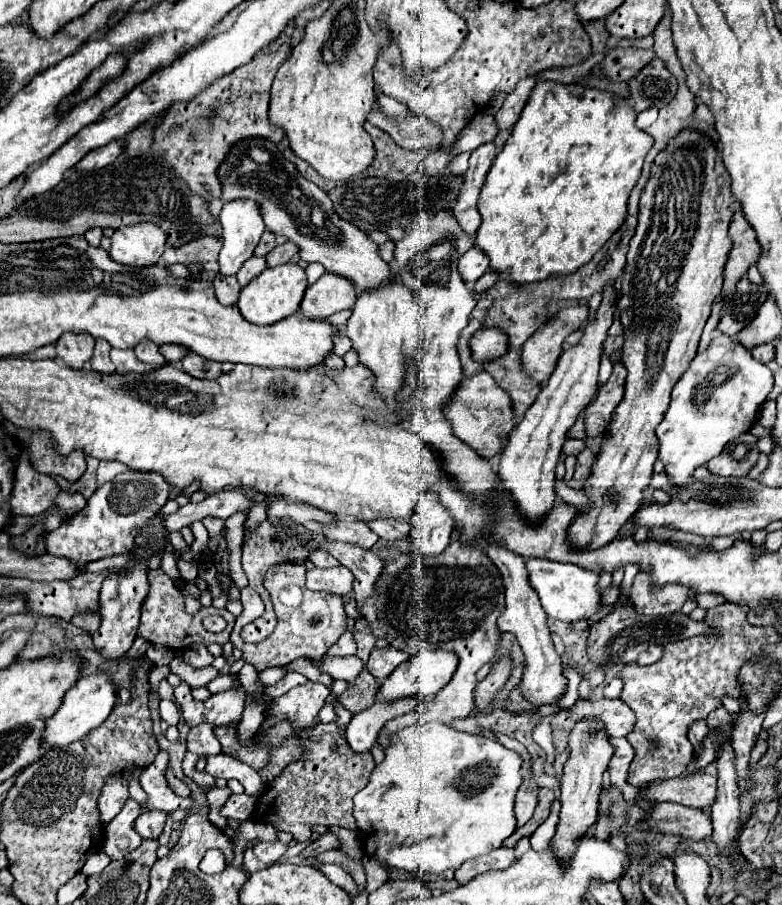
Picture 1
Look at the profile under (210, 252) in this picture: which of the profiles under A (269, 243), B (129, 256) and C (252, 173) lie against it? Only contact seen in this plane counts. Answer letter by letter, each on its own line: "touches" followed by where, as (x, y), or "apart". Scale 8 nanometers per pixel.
A: apart
B: touches (163, 253)
C: apart

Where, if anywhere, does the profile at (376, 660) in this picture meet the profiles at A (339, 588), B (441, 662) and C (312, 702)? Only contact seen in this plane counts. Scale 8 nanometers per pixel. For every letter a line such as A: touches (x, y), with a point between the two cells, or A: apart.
A: apart
B: touches (395, 669)
C: apart

